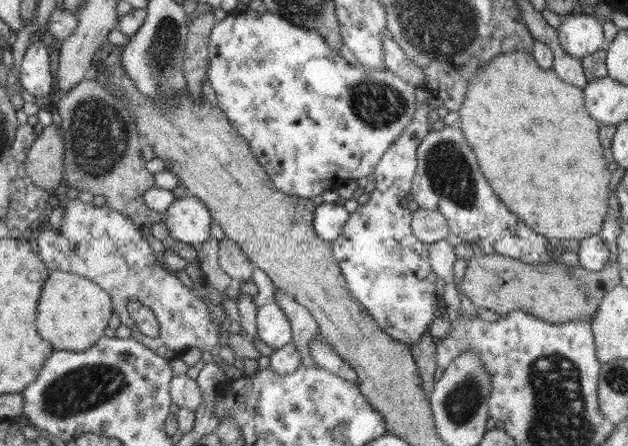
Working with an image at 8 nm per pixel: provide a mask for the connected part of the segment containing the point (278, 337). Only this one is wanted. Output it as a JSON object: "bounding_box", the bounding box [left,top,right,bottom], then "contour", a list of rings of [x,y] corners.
{"bounding_box":[256,302,292,350],"contour":[[[274,302],[257,308],[256,324],[258,338],[274,350],[292,342],[292,327],[289,320]]]}

